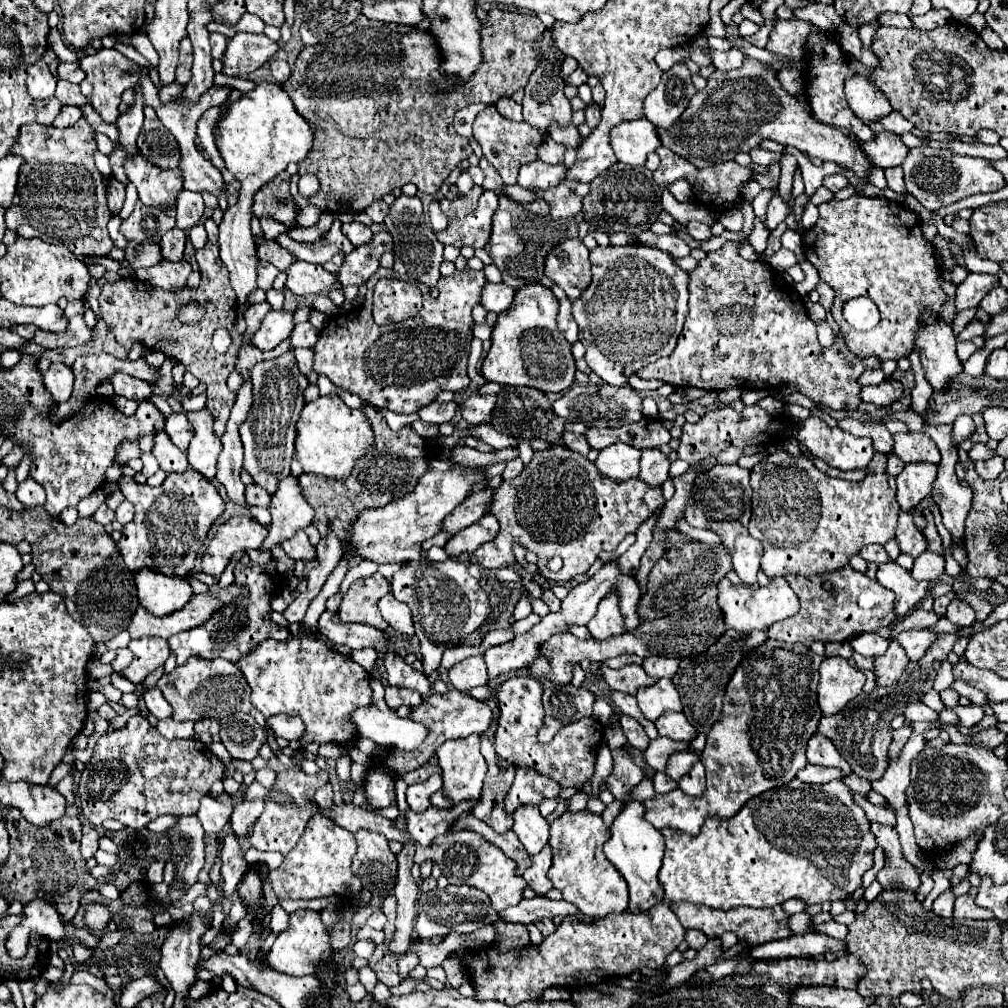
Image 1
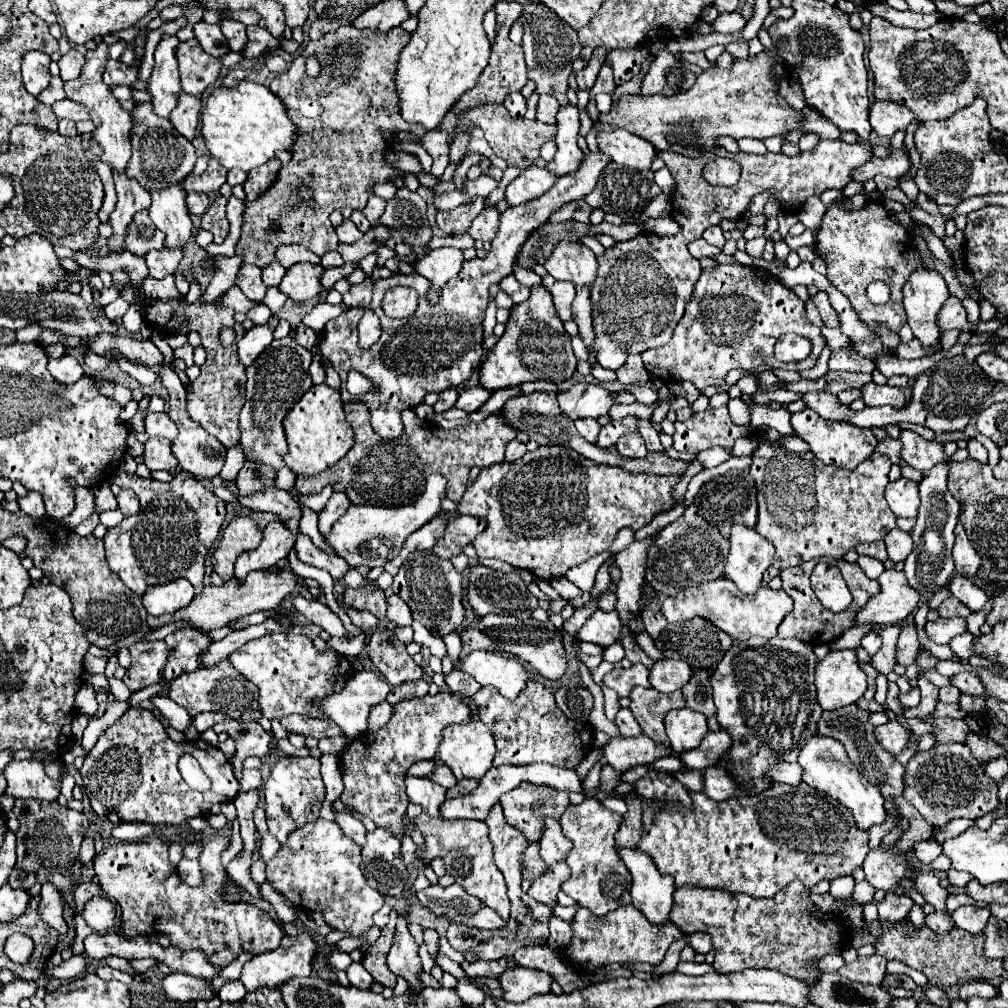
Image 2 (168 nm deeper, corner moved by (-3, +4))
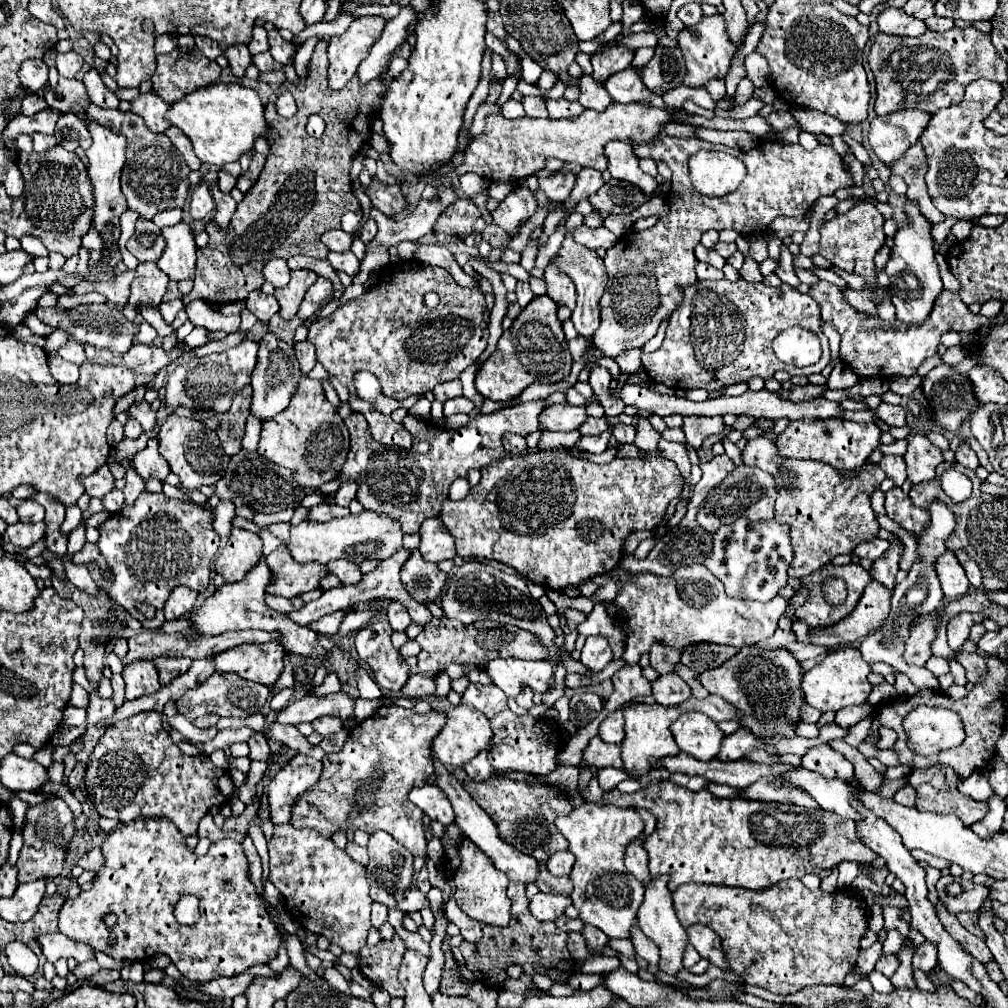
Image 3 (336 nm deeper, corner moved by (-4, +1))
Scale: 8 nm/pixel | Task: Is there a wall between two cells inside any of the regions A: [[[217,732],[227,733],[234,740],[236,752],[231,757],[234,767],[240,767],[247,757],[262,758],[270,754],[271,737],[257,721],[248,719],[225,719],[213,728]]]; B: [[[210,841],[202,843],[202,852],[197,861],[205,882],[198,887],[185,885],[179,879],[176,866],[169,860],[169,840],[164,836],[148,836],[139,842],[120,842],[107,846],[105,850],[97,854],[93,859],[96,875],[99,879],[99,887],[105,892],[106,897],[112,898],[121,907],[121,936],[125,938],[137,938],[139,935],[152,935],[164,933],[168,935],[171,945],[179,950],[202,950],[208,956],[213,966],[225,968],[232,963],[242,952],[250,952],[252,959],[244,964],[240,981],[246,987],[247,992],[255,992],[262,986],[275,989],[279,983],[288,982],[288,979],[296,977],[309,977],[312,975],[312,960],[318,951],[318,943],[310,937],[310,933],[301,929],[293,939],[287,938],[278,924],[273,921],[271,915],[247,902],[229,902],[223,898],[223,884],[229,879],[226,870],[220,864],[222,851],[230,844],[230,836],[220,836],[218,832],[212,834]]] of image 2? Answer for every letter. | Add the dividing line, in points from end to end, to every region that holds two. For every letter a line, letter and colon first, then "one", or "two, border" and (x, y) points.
A: one
B: two, border (285, 937), (276, 948), (252, 956)

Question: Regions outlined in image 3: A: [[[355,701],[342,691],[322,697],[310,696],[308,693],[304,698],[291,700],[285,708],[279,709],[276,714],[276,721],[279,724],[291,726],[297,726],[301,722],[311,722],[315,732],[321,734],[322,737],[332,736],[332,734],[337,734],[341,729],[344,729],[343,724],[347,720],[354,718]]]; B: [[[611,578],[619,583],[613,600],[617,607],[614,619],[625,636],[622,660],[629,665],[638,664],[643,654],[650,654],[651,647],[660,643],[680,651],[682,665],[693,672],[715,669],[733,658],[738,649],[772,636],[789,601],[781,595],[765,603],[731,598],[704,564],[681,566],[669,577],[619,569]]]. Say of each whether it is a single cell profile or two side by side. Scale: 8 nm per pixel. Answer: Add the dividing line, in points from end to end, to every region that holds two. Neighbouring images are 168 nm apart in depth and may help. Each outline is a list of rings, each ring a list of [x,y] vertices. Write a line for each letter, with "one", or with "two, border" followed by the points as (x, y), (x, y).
A: two, border (312, 723), (318, 717), (327, 714), (335, 715), (343, 723)
B: two, border (737, 649), (731, 645), (701, 642), (686, 646), (681, 652)

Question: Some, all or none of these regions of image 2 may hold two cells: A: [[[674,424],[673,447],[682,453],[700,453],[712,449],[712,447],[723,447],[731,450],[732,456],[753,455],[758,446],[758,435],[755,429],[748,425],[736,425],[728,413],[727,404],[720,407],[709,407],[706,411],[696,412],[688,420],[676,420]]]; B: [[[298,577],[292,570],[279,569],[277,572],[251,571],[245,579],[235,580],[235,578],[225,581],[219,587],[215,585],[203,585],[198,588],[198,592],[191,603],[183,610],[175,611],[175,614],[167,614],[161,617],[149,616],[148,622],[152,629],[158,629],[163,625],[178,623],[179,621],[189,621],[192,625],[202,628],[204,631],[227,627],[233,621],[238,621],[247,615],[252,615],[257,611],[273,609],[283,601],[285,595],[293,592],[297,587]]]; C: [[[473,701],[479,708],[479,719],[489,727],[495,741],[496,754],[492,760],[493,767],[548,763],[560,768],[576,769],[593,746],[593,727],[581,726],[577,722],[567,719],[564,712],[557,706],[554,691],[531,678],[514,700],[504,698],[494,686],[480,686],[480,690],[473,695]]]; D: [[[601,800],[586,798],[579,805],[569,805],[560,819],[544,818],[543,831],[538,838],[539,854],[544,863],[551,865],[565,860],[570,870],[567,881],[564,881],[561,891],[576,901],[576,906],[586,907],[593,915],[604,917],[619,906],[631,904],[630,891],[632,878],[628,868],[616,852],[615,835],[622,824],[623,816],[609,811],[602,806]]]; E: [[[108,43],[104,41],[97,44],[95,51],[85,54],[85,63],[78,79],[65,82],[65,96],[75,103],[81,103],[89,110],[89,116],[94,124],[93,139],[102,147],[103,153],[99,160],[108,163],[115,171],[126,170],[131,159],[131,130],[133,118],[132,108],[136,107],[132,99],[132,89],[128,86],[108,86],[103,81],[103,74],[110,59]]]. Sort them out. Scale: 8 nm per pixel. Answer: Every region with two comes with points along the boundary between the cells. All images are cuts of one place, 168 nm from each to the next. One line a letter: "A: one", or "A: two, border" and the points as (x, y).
A: two, border (756, 435), (751, 434), (740, 437), (731, 447), (731, 450)
B: one
C: one
D: two, border (559, 820), (563, 834), (571, 842), (571, 847), (565, 854), (565, 859)
E: two, border (111, 86), (113, 96), (130, 112)

